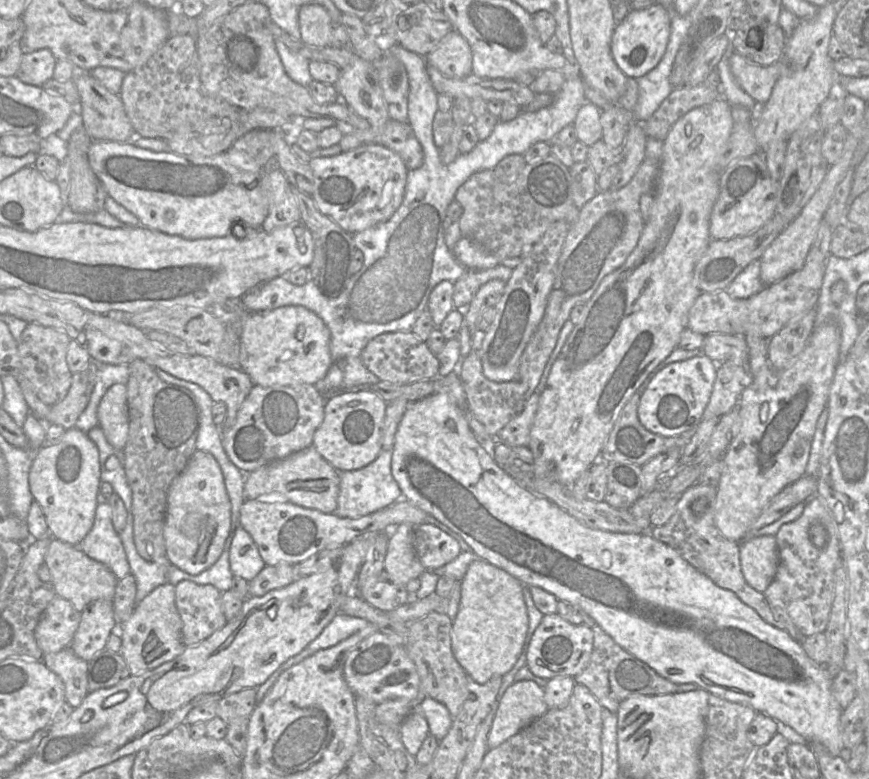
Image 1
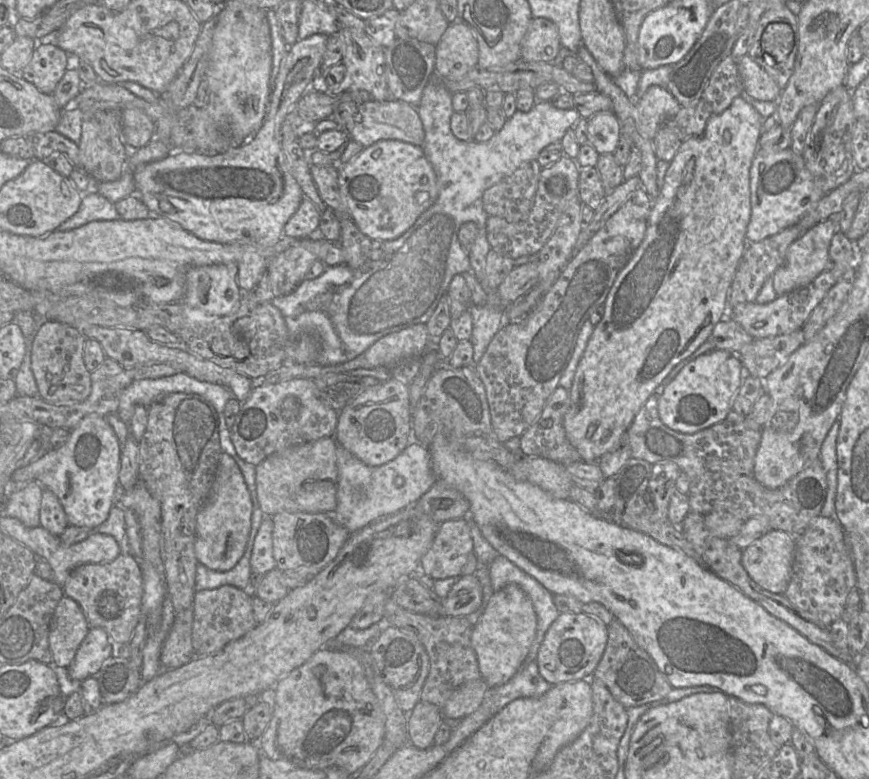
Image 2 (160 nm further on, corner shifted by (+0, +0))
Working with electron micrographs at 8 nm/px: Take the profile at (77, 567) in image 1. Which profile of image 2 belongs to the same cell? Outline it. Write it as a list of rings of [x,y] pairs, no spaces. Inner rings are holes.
[[[120,554],[107,563],[88,563],[76,567],[70,572],[62,591],[79,605],[90,627],[104,629],[113,642],[129,644],[141,617],[143,597],[142,574],[138,560],[132,554]]]

